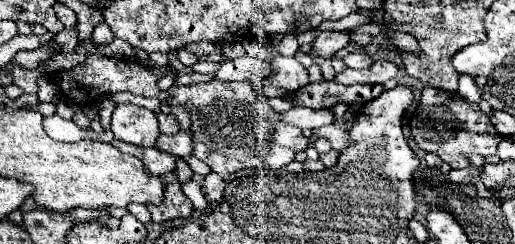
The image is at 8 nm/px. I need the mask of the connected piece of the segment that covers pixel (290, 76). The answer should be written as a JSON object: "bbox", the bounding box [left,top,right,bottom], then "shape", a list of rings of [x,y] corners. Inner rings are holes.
{"bbox":[262,56,310,98],"shape":[[[276,56],[272,60],[274,74],[266,80],[262,80],[262,94],[270,98],[286,98],[292,96],[292,92],[298,92],[304,88],[304,84],[310,82],[308,70],[294,58],[294,56]]]}

